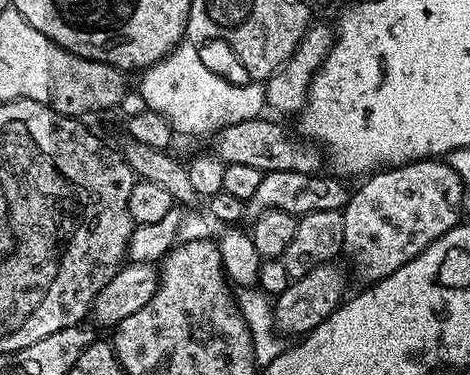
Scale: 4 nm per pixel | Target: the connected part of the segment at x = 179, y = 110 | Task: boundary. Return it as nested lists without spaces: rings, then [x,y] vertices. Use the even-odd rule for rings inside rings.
[[[181,41],[164,59],[139,72],[138,90],[145,108],[161,117],[172,126],[173,132],[209,131],[214,133],[242,121],[261,118],[266,111],[265,84],[260,81],[231,83],[204,64],[196,52],[197,44]]]

